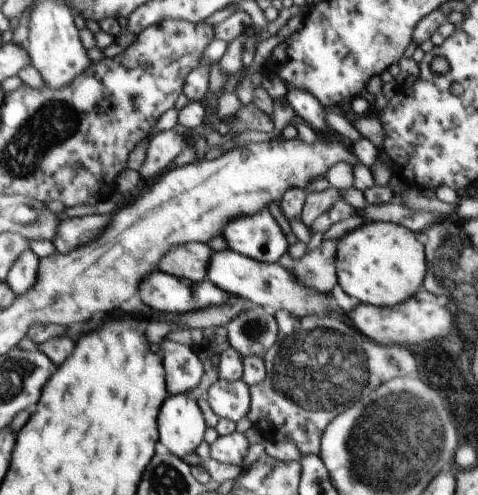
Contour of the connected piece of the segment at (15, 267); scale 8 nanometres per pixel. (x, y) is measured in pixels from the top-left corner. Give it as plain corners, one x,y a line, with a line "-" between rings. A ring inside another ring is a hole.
27,250
7,271
3,282
12,290
13,297
25,294
25,291
35,284
38,259
37,255

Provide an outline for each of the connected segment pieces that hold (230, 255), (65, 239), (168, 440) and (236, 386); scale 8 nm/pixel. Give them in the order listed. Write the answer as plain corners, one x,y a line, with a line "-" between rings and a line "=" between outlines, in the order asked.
229,249
212,252
206,279
233,297
241,297
262,307
271,306
275,311
286,310
297,317
319,315
331,310
325,302
325,297
330,294
324,295
301,283
291,270
282,268
277,263
257,262
257,259
247,258
=
101,214
101,216
83,216
83,218
71,217
61,221
56,235
51,240
55,251
67,254
77,246
89,244
101,234
101,230
105,230
105,226
109,224
109,218
111,214
=
187,393
174,394
169,396
169,402
161,406
161,443
166,449
177,458
191,454
199,442
203,440
205,432
204,413
200,410
196,399
193,399
=
218,378
207,389
207,402
219,419
236,423
250,407
248,386
241,379
229,382

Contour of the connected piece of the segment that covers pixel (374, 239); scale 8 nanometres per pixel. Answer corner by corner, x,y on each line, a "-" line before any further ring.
365,221
336,241
336,283
359,303
390,307
407,301
424,282
423,246
408,228
385,221

